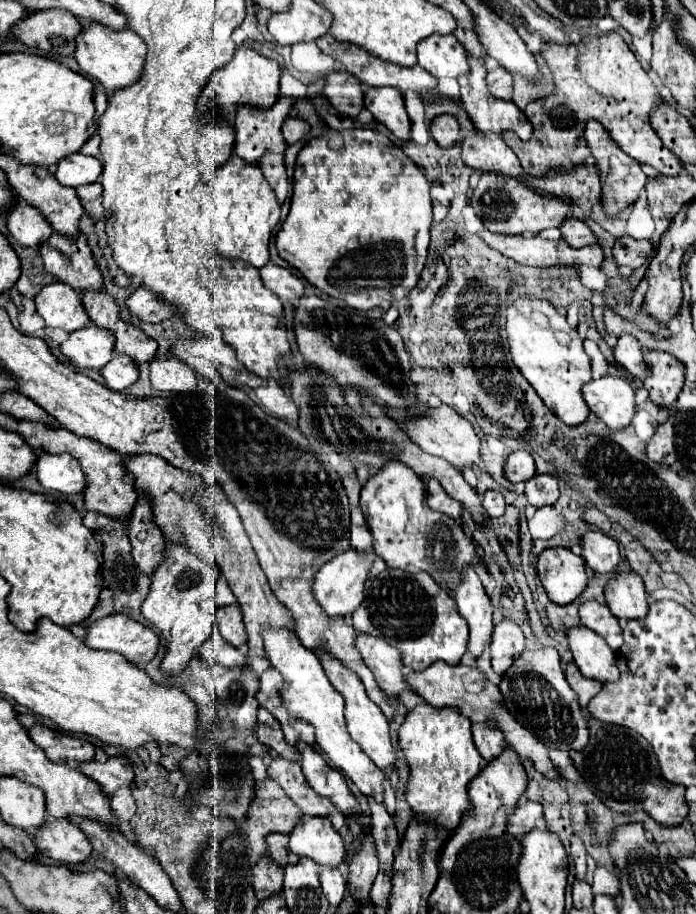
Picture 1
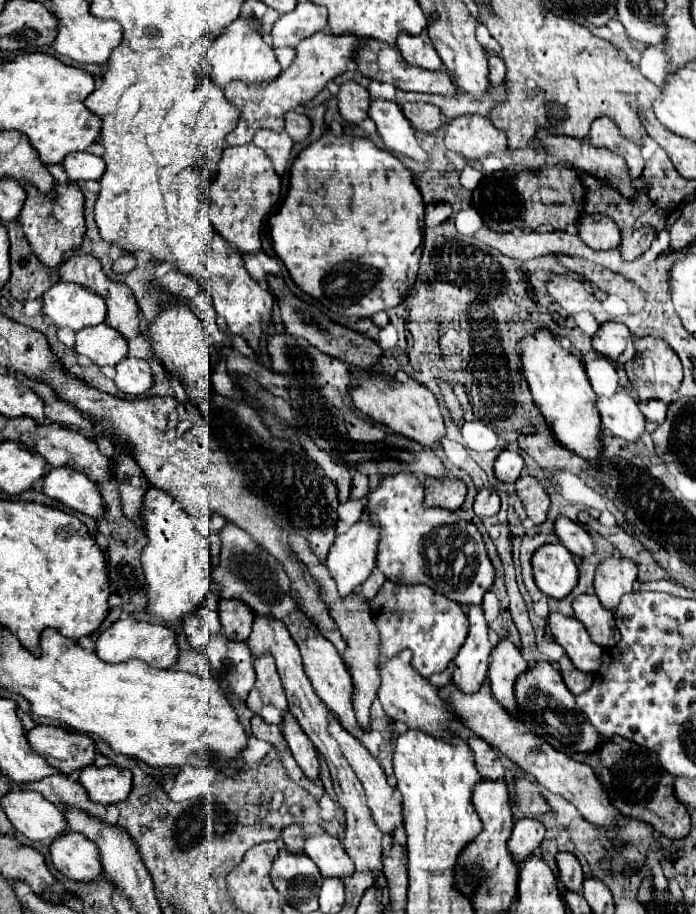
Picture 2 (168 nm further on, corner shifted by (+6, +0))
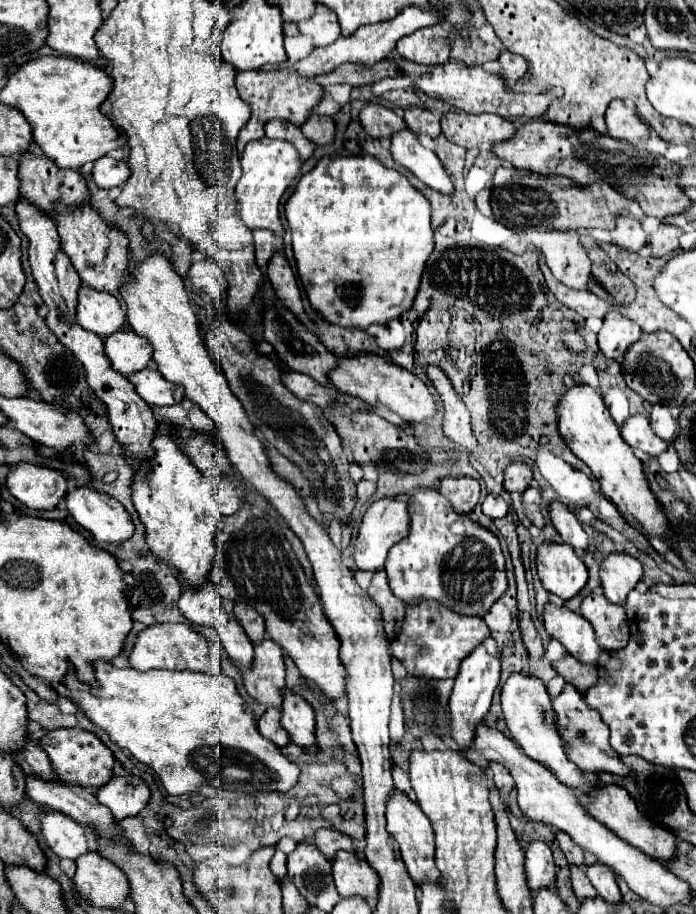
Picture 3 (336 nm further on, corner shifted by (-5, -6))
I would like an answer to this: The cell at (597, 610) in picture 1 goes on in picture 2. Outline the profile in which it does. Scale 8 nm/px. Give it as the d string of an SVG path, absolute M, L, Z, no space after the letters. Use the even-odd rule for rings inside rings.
M578 595L574 599L574 615L584 623L594 643L608 649L618 643L620 635L614 623L614 613L602 607L596 595Z

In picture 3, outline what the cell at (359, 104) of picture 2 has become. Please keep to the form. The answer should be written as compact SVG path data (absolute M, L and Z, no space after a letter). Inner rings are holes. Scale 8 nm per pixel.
M365 103L359 113L359 123L371 137L391 137L397 129L405 129L405 121L381 103Z

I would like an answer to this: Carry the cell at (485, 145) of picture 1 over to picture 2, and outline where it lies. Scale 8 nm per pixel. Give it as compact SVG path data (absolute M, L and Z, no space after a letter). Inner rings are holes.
M460 115L446 119L444 143L450 151L466 159L482 159L486 153L506 149L506 133L484 115Z

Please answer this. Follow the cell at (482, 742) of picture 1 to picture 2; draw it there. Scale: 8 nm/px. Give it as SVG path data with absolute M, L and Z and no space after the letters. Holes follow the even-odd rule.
M474 737L468 739L468 745L476 759L476 769L484 779L498 781L504 777L504 761L496 749L492 749L484 739Z

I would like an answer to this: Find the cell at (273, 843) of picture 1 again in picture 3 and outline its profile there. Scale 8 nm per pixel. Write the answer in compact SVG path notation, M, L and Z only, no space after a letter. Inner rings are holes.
M319 829L315 833L315 837L311 839L311 843L317 845L317 849L329 859L333 859L333 853L337 853L341 849L353 851L351 839L347 835L343 835L343 833L339 833L339 831L331 831L331 829Z

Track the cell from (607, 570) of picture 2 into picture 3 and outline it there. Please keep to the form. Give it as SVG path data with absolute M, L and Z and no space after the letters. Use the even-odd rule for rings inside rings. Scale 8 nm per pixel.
M613 553L603 559L601 563L601 587L605 591L605 597L611 603L623 605L629 591L635 589L635 585L643 577L643 565L625 553Z

